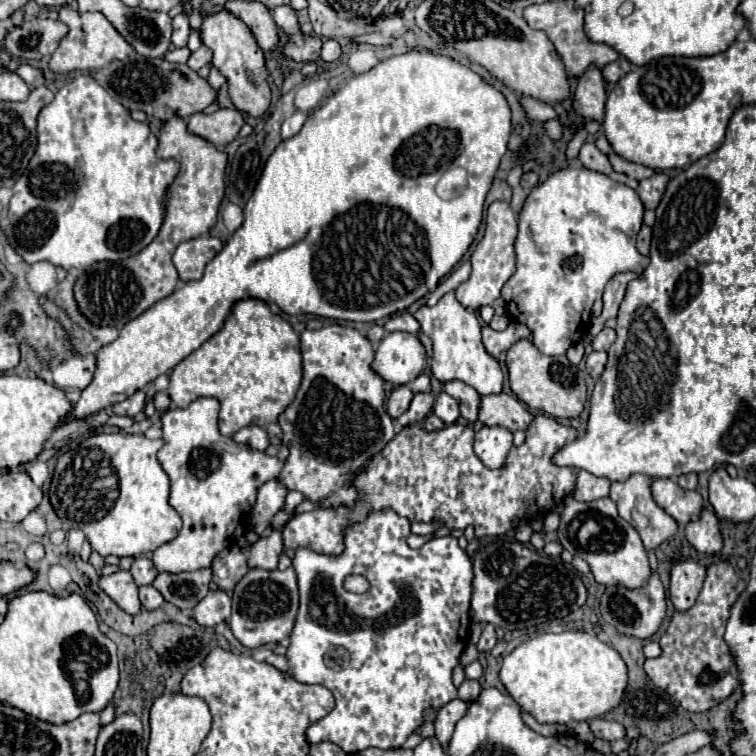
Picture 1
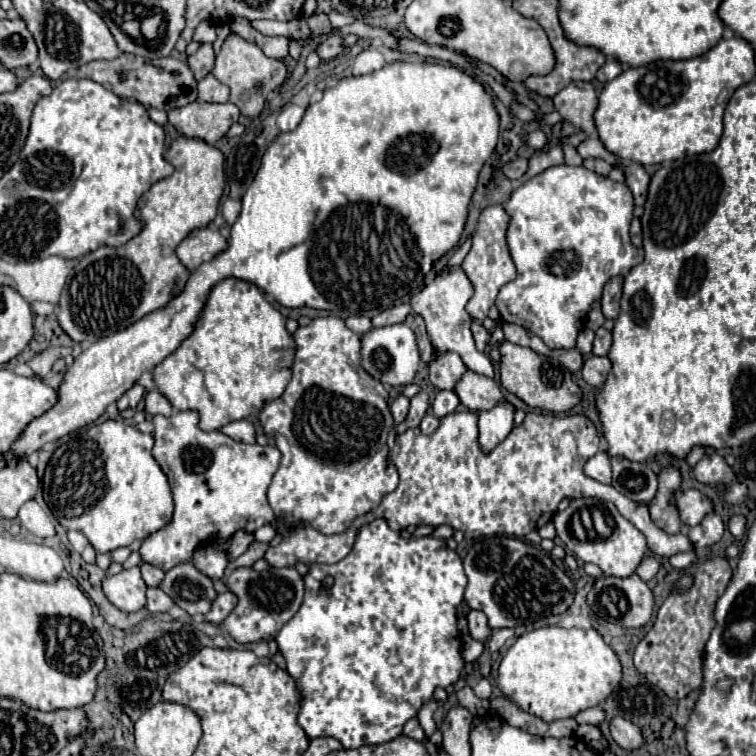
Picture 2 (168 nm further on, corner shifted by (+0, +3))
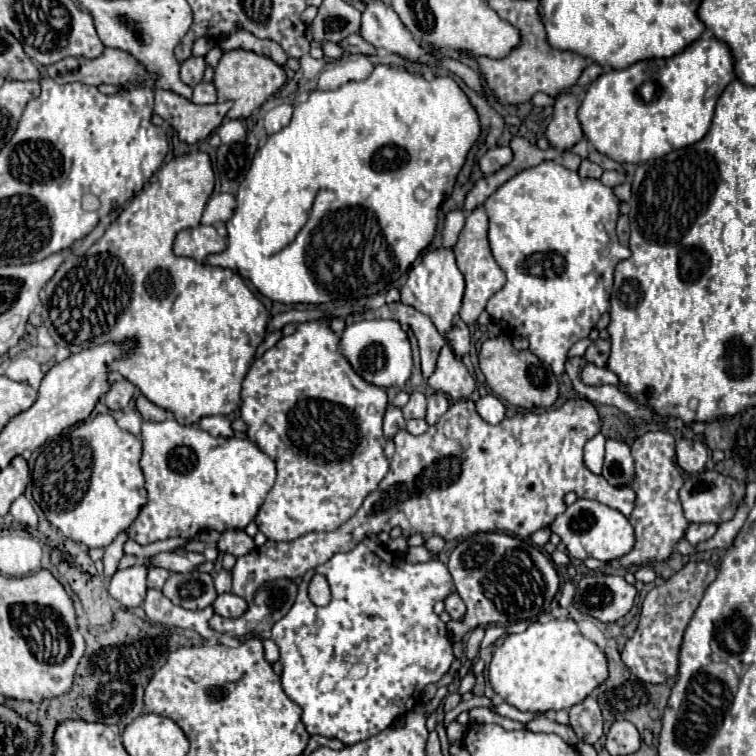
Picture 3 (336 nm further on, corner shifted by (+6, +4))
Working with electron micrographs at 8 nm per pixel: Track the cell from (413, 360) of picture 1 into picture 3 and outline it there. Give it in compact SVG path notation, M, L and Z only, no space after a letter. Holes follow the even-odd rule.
M360 320L346 324L340 334L340 352L346 356L350 366L358 376L362 376L368 384L388 388L388 386L404 386L412 372L412 350L406 332L400 328L396 320Z

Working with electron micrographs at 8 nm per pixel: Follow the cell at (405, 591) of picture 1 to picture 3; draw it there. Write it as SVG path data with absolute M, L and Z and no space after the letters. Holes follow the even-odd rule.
M372 538L362 540L350 552L334 554L326 564L310 570L298 584L294 606L272 628L272 640L280 648L284 666L282 688L302 708L302 722L308 734L338 738L348 746L376 736L394 720L412 712L420 704L424 686L438 682L454 662L446 624L434 614L434 604L452 590L450 572L440 560L410 564L398 560ZM314 574L324 574L330 582L332 600L328 606L316 606L308 598L308 582Z

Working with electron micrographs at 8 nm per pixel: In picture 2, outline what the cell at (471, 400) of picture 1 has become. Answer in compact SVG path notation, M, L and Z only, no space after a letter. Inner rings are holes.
M446 353L444 357L432 357L430 361L430 381L438 389L456 389L456 383L466 373L466 365L456 357L456 353Z

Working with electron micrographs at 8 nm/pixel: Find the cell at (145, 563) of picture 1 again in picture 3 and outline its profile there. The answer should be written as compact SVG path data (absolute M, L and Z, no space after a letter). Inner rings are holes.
M150 568L148 570L148 588L156 588L160 590L164 586L164 582L168 580L170 572L166 572L164 568Z

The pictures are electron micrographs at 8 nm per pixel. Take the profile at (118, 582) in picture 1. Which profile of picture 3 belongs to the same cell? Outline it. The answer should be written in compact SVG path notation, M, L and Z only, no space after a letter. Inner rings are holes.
M136 564L126 570L118 570L108 586L110 596L114 596L124 608L142 606L146 596L146 566Z

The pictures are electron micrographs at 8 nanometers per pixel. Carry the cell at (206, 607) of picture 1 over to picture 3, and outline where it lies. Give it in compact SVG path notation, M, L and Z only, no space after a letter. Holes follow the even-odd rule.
M220 594L214 602L214 608L224 618L238 618L246 612L248 604L246 604L246 600L242 600L236 594Z

